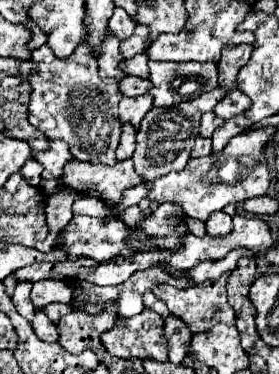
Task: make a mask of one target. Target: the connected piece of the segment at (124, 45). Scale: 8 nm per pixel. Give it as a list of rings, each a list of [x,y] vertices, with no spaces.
[[[136,25],[134,35],[120,41],[120,49],[122,49],[122,57],[124,59],[132,59],[134,55],[142,53],[146,49],[146,39],[148,39],[148,27],[146,25]]]

